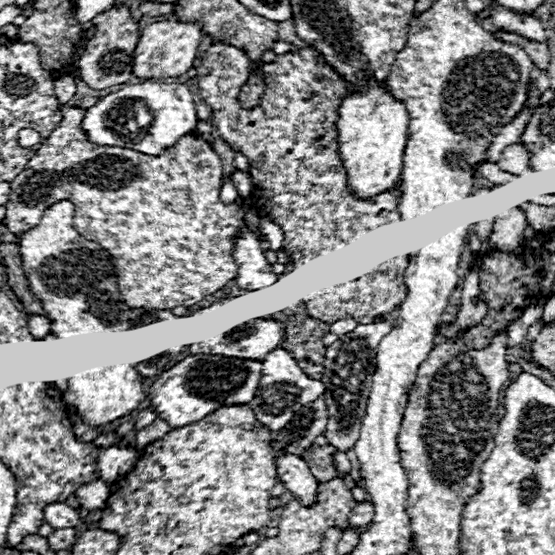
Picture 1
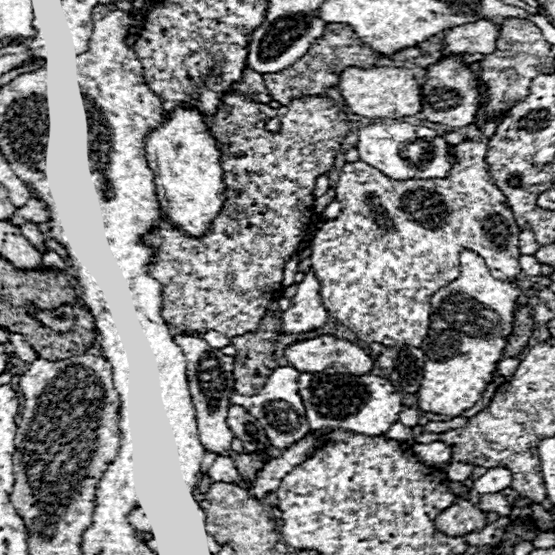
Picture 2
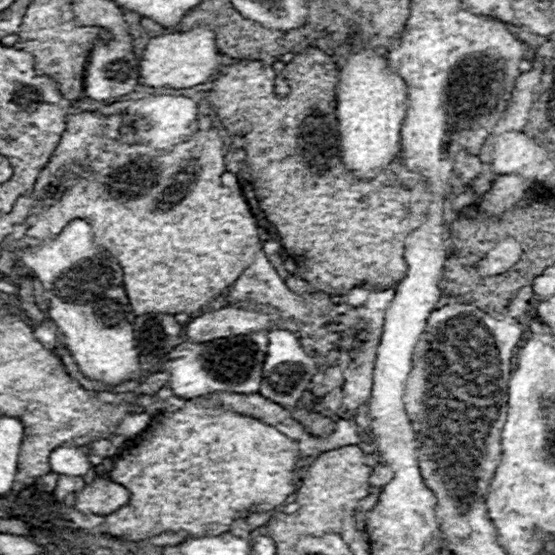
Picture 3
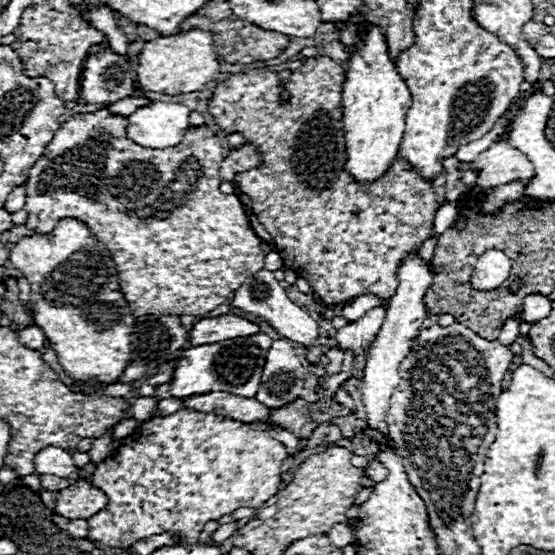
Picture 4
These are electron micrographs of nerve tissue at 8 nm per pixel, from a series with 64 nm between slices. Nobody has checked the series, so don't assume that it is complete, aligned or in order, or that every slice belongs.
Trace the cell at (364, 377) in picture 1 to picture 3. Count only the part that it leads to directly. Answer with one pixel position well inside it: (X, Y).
(361, 328)

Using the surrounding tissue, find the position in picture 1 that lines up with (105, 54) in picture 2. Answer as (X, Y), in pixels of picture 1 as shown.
(447, 14)

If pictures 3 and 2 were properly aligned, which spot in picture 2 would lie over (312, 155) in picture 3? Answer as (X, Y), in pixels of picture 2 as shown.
(251, 194)

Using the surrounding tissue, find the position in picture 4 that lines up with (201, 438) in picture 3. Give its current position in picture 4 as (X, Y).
(183, 446)

